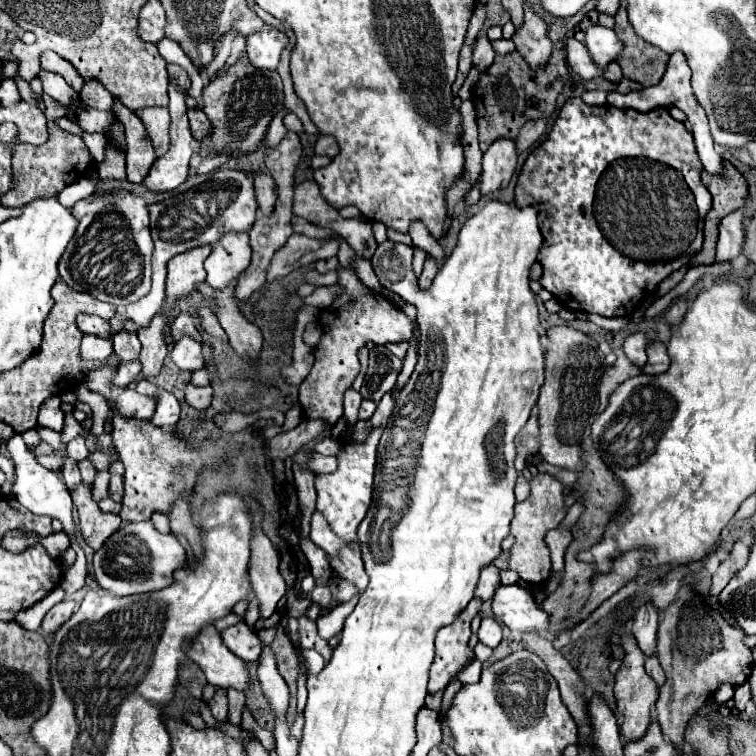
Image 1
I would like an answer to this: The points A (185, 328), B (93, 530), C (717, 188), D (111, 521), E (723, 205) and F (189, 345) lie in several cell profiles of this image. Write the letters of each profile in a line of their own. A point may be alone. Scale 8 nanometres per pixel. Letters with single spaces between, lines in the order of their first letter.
A
B D
C E
F

